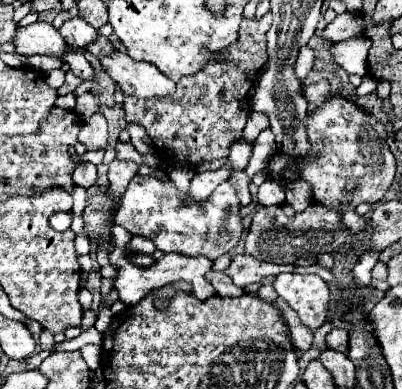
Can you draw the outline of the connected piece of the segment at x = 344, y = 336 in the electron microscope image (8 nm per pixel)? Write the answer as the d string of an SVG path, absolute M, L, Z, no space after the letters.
M334 327L334 329L326 335L326 345L328 345L330 349L336 349L336 351L346 353L346 351L348 351L348 329L338 329L338 327Z

